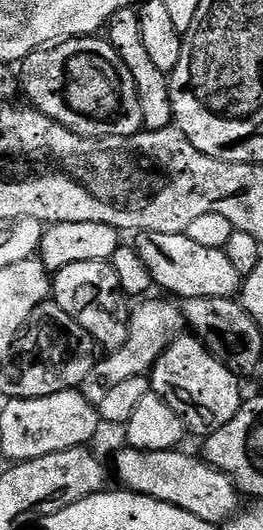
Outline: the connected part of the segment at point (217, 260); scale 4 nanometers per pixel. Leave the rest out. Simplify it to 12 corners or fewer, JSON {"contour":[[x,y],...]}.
{"contour":[[186,233],[134,236],[152,284],[180,300],[241,291],[224,249]]}

